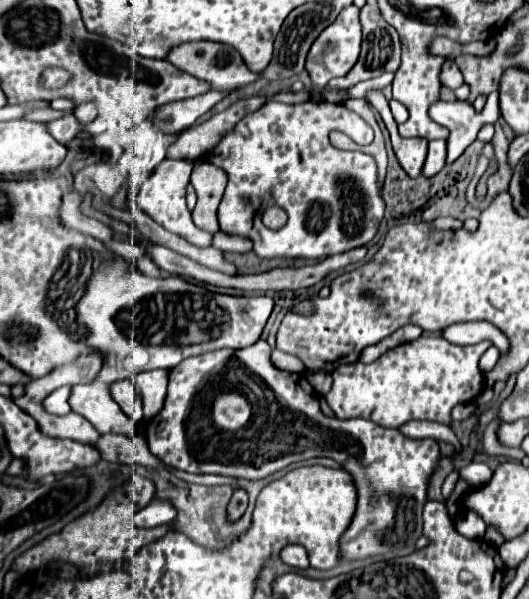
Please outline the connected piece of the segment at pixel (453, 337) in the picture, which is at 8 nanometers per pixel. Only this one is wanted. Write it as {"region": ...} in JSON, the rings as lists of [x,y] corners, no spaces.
{"region":[[[471,321],[471,323],[451,325],[443,331],[443,337],[449,343],[455,343],[455,345],[469,345],[469,343],[489,341],[491,345],[495,345],[499,349],[501,355],[507,353],[509,347],[511,347],[507,335],[503,335],[503,331],[499,331],[495,325],[491,325],[487,321]]]}

